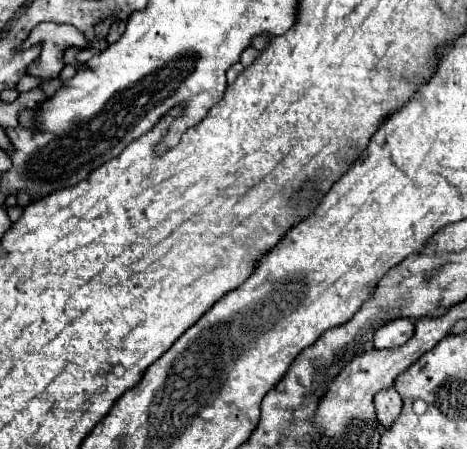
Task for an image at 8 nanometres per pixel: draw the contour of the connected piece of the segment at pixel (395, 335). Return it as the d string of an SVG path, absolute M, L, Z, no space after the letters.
M395 319L385 327L375 331L373 347L375 349L391 349L403 345L415 333L415 323L411 319Z

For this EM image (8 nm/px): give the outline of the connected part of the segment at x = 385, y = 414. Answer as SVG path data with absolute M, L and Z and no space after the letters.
M393 387L387 391L379 391L375 395L375 407L377 407L379 423L383 427L389 427L401 413L401 397L397 395L397 391Z

